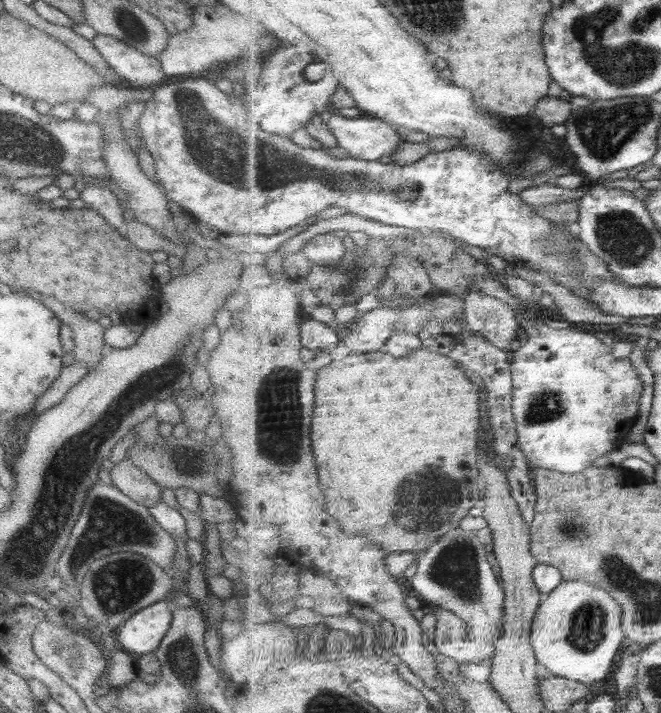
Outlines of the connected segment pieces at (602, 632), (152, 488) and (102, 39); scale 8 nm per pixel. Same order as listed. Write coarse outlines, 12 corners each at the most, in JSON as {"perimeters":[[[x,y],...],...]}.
{"perimeters":[[[565,580],[544,597],[540,666],[586,685],[628,643],[608,589]],[[124,458],[109,470],[112,483],[150,507],[162,487]],[[117,38],[91,40],[131,88],[160,85],[158,57]]]}

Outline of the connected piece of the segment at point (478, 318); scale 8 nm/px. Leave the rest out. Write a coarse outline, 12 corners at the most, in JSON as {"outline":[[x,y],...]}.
{"outline":[[476,287],[464,320],[511,351],[522,329],[511,306]]}

